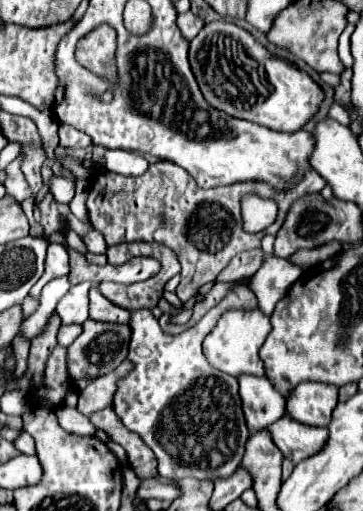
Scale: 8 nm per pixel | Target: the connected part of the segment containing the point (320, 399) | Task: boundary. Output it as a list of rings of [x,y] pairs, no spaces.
[[[303,382],[287,396],[287,416],[307,426],[327,426],[337,406],[337,388],[321,382]]]

